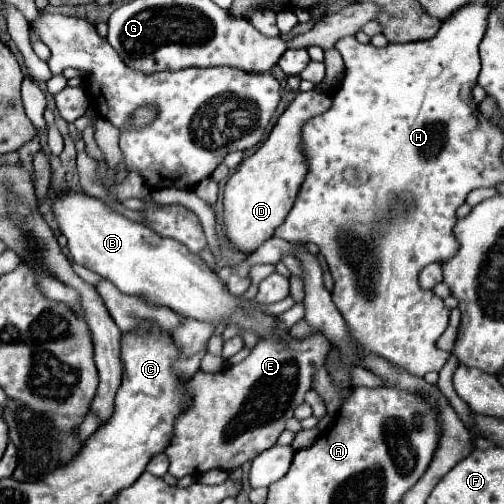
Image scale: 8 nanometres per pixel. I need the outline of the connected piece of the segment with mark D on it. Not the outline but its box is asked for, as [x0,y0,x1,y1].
[222,93,332,253]

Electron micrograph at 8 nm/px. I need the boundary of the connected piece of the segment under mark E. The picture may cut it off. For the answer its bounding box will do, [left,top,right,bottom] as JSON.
[164,333,330,479]

